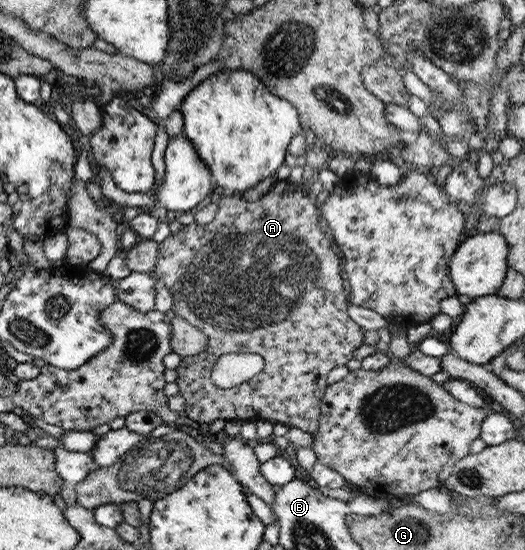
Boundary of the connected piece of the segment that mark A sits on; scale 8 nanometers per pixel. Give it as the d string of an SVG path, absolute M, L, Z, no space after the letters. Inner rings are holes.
M285 179L276 180L269 190L252 204L240 201L235 195L227 193L216 193L216 212L211 222L199 224L192 222L188 225L182 225L176 233L170 233L163 242L158 243L157 259L151 275L157 280L157 285L164 286L172 297L172 308L174 315L180 317L196 327L206 337L205 347L195 355L182 356L180 364L175 367L176 378L174 384L178 387L178 394L185 400L182 411L185 415L195 421L200 426L209 426L216 420L234 419L241 421L269 421L283 423L286 426L297 427L301 431L312 434L318 426L318 417L320 416L321 398L323 397L326 385L326 373L336 367L345 366L345 363L351 359L351 353L362 344L363 330L348 316L342 281L337 281L337 297L333 297L333 277L315 277L319 271L319 263L323 265L321 259L329 253L331 257L332 250L329 248L328 240L321 232L321 225L317 222L317 213L315 212L315 202L307 198L301 189L298 180ZM226 353L251 353L261 356L263 365L261 371L256 373L253 378L230 387L226 390L220 390L212 384L210 373L213 364L220 355Z

